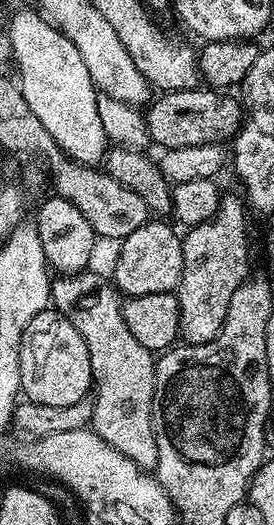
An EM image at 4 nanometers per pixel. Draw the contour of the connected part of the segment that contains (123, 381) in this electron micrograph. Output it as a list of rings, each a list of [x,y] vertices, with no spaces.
[[[78,273],[62,274],[51,283],[51,303],[62,315],[66,315],[79,329],[83,341],[89,350],[89,360],[95,380],[95,402],[93,404],[92,430],[96,431],[103,441],[107,441],[123,457],[127,457],[135,466],[142,469],[153,469],[157,465],[157,433],[153,426],[153,384],[155,382],[155,355],[148,351],[139,341],[135,341],[135,333],[127,329],[127,321],[123,321],[121,312],[122,300],[112,286],[109,287],[97,275]]]

